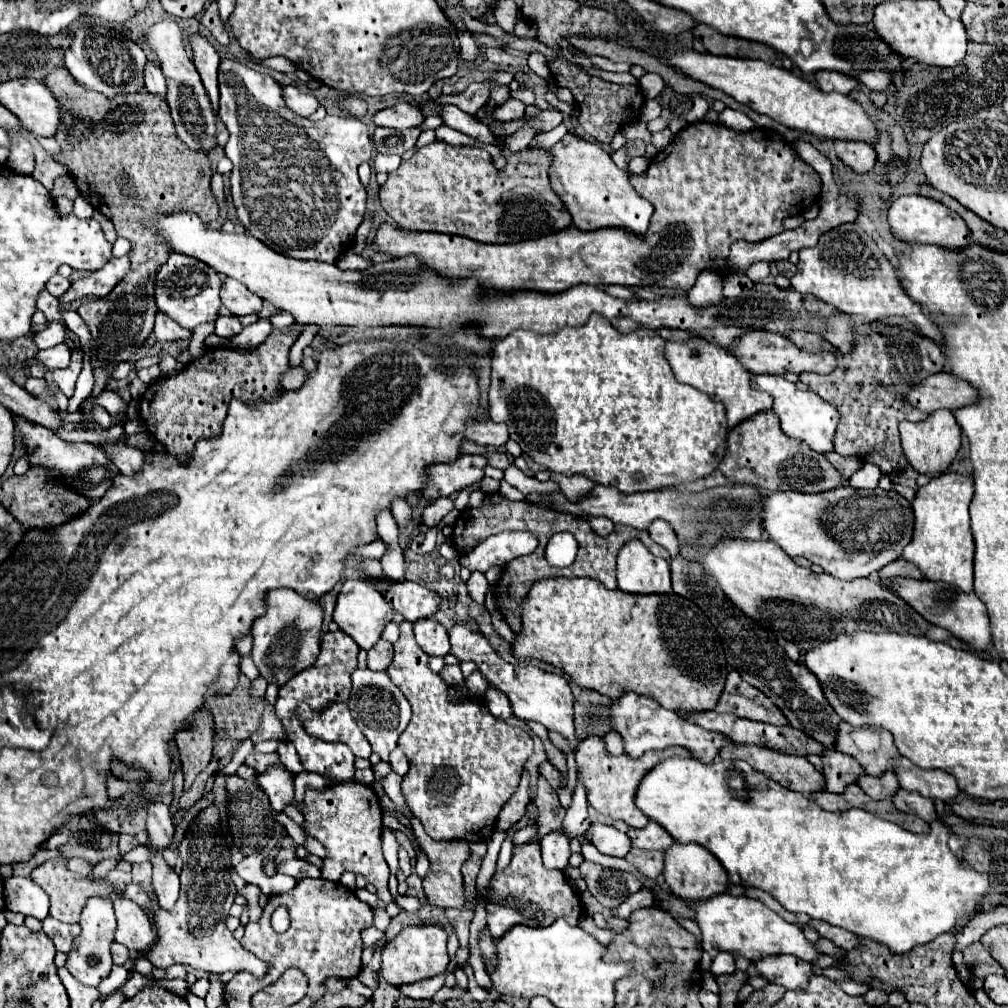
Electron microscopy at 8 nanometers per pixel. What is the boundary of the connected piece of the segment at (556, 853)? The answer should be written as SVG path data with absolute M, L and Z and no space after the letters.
M551 832L539 840L541 852L543 852L543 864L547 868L559 868L565 870L569 864L569 838L563 832Z

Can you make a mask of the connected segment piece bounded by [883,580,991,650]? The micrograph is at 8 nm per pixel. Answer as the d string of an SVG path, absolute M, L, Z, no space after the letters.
M891 580L891 584L883 584L891 592L899 594L911 608L915 608L923 618L931 620L931 624L941 626L969 644L973 650L989 650L991 648L991 630L989 630L989 616L985 604L973 594L955 592L955 586L931 580Z

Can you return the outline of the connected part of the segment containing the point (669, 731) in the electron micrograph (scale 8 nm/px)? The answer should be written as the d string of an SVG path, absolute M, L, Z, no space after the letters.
M627 692L625 696L613 700L613 704L607 712L607 718L613 724L613 732L617 732L623 738L623 754L627 754L631 758L639 758L647 750L663 750L669 746L683 746L703 764L711 764L717 758L719 748L723 748L723 744L731 742L727 736L709 732L709 730L681 718L677 712L663 708L653 698L645 698L635 692Z

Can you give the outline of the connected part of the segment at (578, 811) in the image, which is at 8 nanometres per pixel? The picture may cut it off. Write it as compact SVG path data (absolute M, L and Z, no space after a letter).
M577 784L575 788L575 796L573 796L573 804L565 814L563 820L563 830L569 836L583 836L589 828L589 816L587 816L587 796L581 784Z

